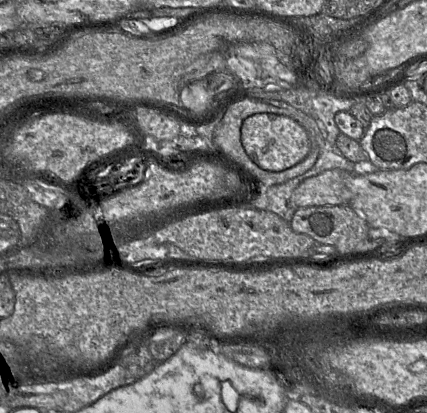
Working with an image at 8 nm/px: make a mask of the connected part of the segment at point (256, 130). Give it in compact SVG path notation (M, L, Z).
M272 113L247 117L241 126L241 143L247 156L261 169L281 172L303 161L310 152L306 130L294 119Z

